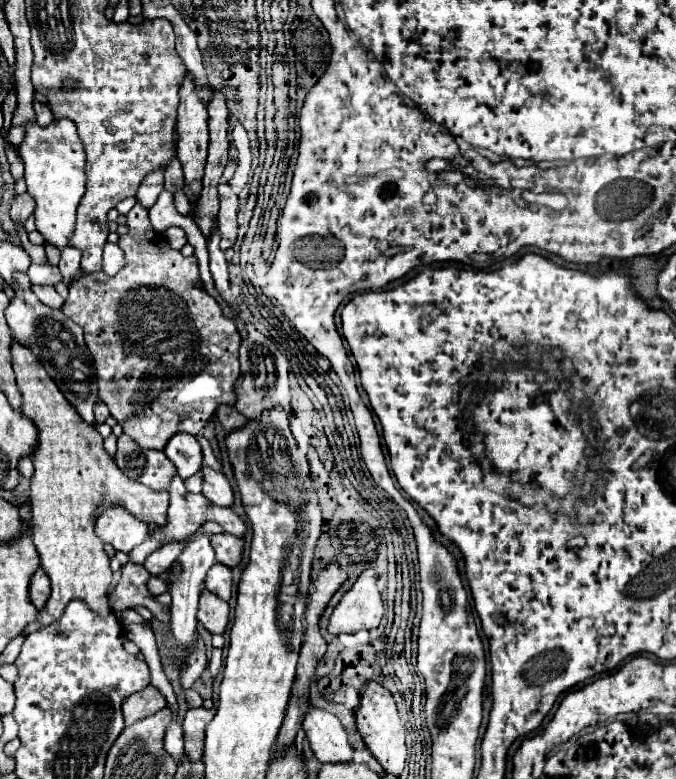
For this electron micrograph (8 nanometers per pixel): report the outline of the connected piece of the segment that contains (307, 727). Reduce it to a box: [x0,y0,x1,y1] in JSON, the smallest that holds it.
[303,708,353,762]

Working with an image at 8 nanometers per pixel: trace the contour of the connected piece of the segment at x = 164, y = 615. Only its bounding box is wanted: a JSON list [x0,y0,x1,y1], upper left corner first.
[109,562,169,622]

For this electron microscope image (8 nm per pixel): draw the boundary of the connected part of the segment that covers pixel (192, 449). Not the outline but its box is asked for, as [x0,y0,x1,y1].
[165,432,201,480]

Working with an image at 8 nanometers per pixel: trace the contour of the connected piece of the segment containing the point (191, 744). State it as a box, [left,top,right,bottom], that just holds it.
[183,708,215,760]

